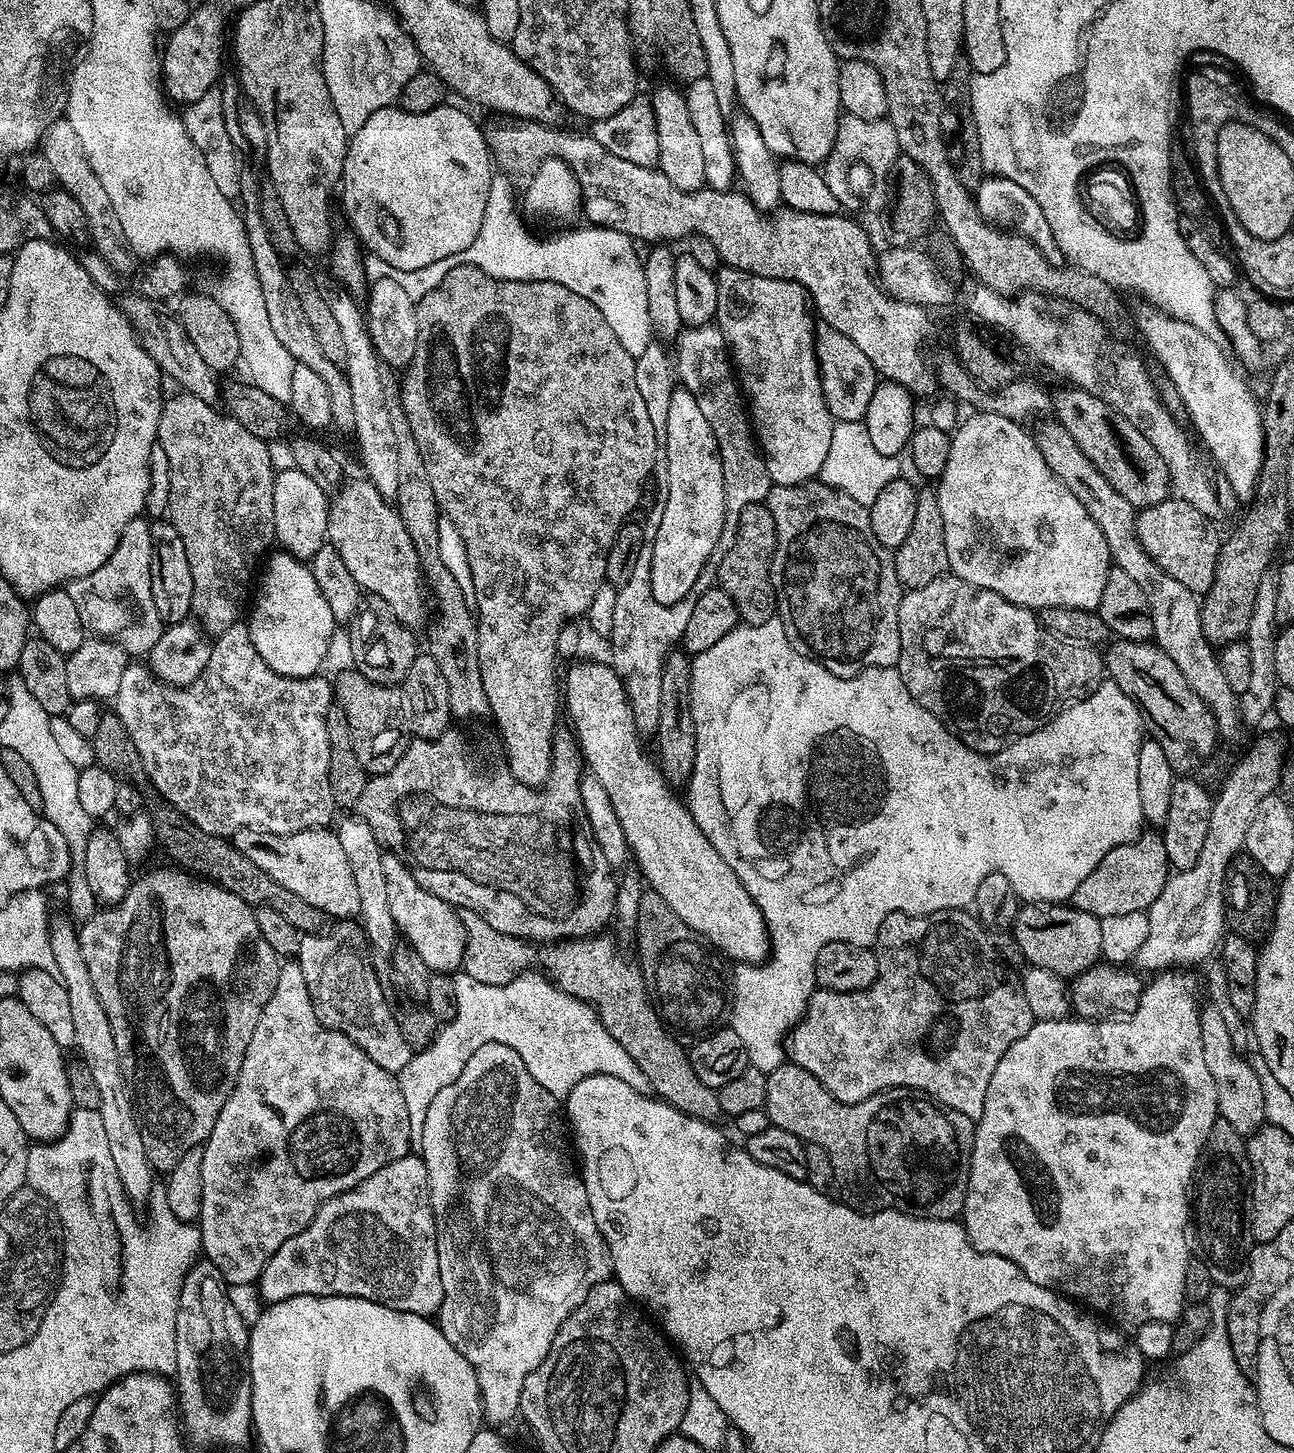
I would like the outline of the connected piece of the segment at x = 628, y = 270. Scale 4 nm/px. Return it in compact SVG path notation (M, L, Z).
M503 174L493 175L482 230L478 230L478 238L474 238L462 254L442 258L442 262L433 262L431 266L413 272L393 268L390 274L394 282L398 282L398 286L402 286L402 290L406 290L410 298L417 302L434 290L434 286L438 286L450 270L463 264L474 266L498 280L550 280L592 302L602 312L610 330L614 330L618 342L622 342L626 354L640 356L642 350L654 343L650 314L646 310L644 261L641 253L636 253L637 245L631 236L609 228L583 226L558 237L553 244L547 244L544 240L528 236L519 215L518 196L512 183Z

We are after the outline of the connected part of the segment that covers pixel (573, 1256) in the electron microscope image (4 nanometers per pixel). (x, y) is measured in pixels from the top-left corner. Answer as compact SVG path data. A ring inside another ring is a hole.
M498 1042L478 1046L478 1050L470 1054L466 1070L462 1070L462 1074L458 1074L458 1078L454 1078L454 1082L450 1082L446 1090L438 1090L438 1094L434 1094L434 1102L430 1102L426 1114L418 1124L418 1148L420 1144L419 1151L422 1153L428 1175L432 1213L436 1219L438 1274L442 1274L442 1306L438 1313L438 1323L450 1346L454 1346L454 1350L458 1350L458 1354L462 1354L462 1358L466 1358L466 1362L474 1366L474 1374L480 1387L480 1400L484 1403L483 1419L492 1426L500 1426L496 1424L517 1419L522 1386L530 1370L534 1370L534 1366L538 1366L542 1358L546 1358L562 1322L566 1322L566 1318L584 1301L586 1294L590 1294L594 1286L612 1276L612 1259L608 1247L598 1230L598 1222L594 1222L594 1214L590 1214L584 1177L574 1163L570 1148L568 1153L568 1148L564 1145L564 1136L566 1140L561 1105L533 1078L528 1065L520 1057L520 1052Z

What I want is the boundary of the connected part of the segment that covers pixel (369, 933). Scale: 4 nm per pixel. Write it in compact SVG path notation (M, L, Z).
M348 814L334 831L338 842L342 842L342 850L346 854L346 862L350 862L350 874L354 874L354 882L358 886L358 923L364 930L365 941L380 954L391 953L398 942L396 923L390 914L386 891L386 873L382 871L384 852L370 826L358 814Z

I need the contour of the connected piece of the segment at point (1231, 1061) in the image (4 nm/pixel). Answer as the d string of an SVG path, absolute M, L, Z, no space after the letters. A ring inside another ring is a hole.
M1205 1003L1200 1009L1200 1025L1202 1026L1202 1054L1206 1054L1206 1067L1210 1070L1210 1078L1214 1078L1216 1087L1216 1110L1219 1119L1230 1122L1234 1130L1238 1130L1241 1136L1247 1138L1252 1133L1263 1128L1266 1121L1264 1118L1264 1103L1262 1102L1262 1084L1258 1074L1252 1069L1247 1059L1243 1060L1241 1053L1230 1042L1230 1030L1226 1030L1226 1021L1221 1019L1218 1010L1212 1003Z

